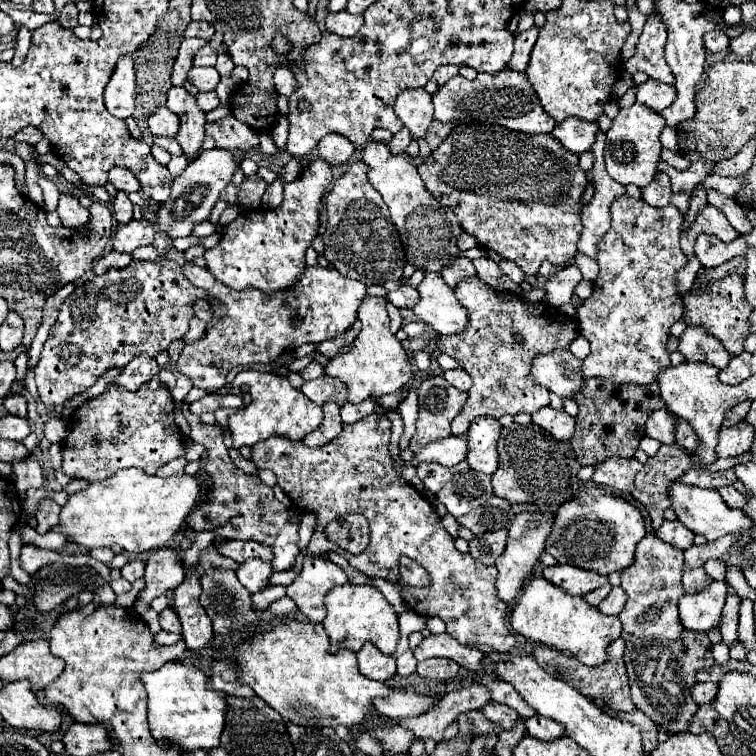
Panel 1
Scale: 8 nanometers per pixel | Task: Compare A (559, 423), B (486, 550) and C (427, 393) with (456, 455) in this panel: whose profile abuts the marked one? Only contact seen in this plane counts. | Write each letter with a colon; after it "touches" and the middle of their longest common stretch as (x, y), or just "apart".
A: apart
B: apart
C: touches (431, 441)

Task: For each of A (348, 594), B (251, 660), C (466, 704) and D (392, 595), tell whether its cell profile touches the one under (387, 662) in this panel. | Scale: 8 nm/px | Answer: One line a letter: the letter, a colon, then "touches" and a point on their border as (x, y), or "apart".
A: touches (377, 648)
B: touches (364, 674)
C: apart
D: apart

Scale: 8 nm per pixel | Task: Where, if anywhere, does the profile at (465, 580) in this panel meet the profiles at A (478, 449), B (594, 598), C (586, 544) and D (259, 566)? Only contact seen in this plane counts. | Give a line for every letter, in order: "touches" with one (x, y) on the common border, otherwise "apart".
A: apart
B: apart
C: apart
D: touches (269, 578)

